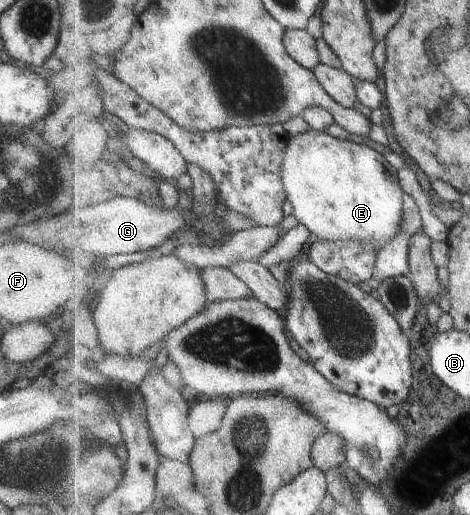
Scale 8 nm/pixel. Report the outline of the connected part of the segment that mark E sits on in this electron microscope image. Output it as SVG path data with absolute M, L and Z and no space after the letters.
M309 128L307 132L296 137L290 138L285 154L284 165L282 166L282 181L288 192L288 199L292 202L293 215L298 222L304 224L319 239L328 241L363 241L364 243L372 243L375 249L381 250L385 248L394 238L401 236L403 232L403 213L404 213L404 190L400 183L398 169L393 166L391 159L388 159L383 153L379 153L369 145L361 145L351 141L339 140L334 136L315 129Z

